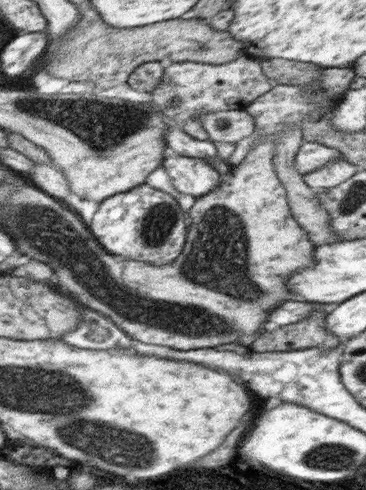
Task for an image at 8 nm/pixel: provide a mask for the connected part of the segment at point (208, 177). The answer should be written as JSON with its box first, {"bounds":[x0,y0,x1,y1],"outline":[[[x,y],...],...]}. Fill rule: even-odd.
{"bounds":[163,155,223,197],"outline":[[[168,155],[164,158],[163,167],[172,177],[174,187],[183,194],[200,197],[212,190],[216,190],[223,181],[222,176],[215,168],[210,167],[208,162],[193,158],[192,156]]]}

